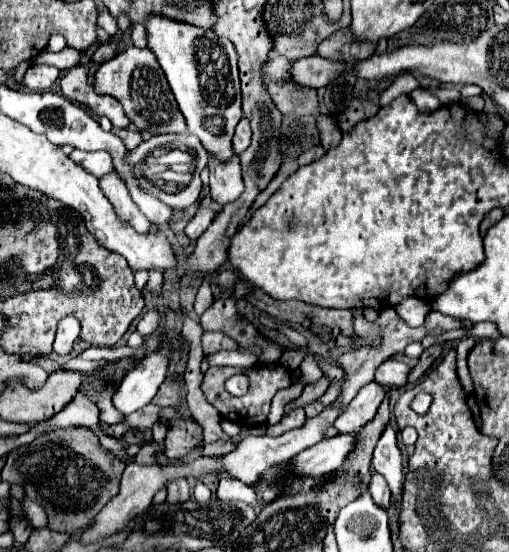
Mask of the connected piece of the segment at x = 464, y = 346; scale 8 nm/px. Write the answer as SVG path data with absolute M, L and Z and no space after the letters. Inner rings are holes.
M464 338L464 340L460 340L456 344L456 350L458 350L458 376L460 376L460 380L464 380L464 362L466 362L468 352L474 348L474 344L476 344L474 338Z

